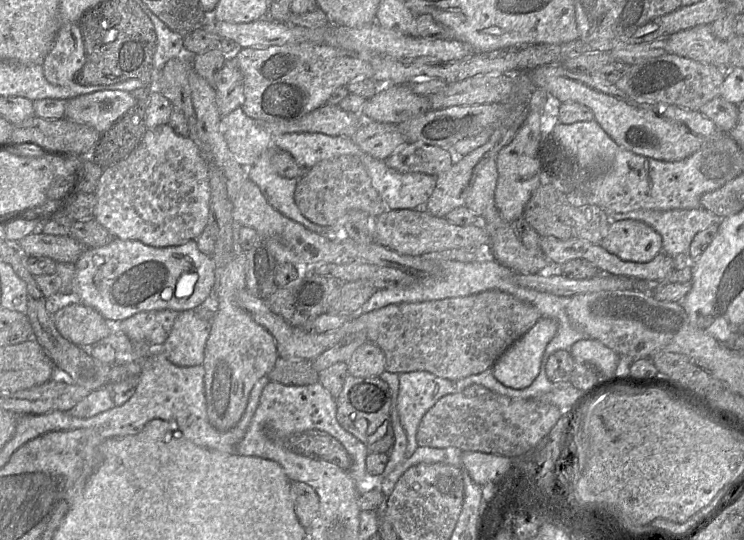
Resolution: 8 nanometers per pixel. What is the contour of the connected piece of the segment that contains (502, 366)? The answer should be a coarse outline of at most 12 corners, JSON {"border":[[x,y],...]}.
{"border":[[541,317],[497,359],[495,378],[530,386],[557,330]]}

